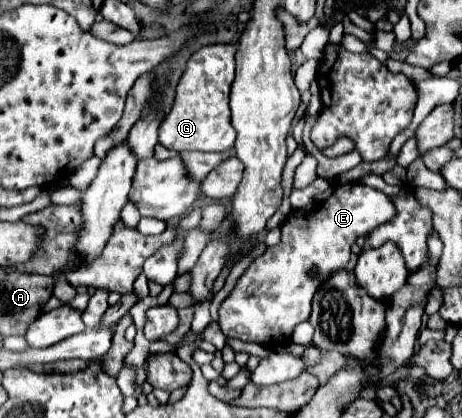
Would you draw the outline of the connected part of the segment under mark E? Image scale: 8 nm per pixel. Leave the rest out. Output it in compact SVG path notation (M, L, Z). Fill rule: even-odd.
M332 184L328 190L314 196L306 208L292 208L288 218L280 224L280 244L258 256L222 302L218 326L224 336L242 342L258 342L264 346L290 340L296 324L308 320L312 298L318 288L336 270L346 268L350 260L350 248L356 238L366 236L392 216L394 204L390 198L380 190L360 184ZM256 276L262 276L264 286L276 284L276 288L250 288L250 284L256 282Z

